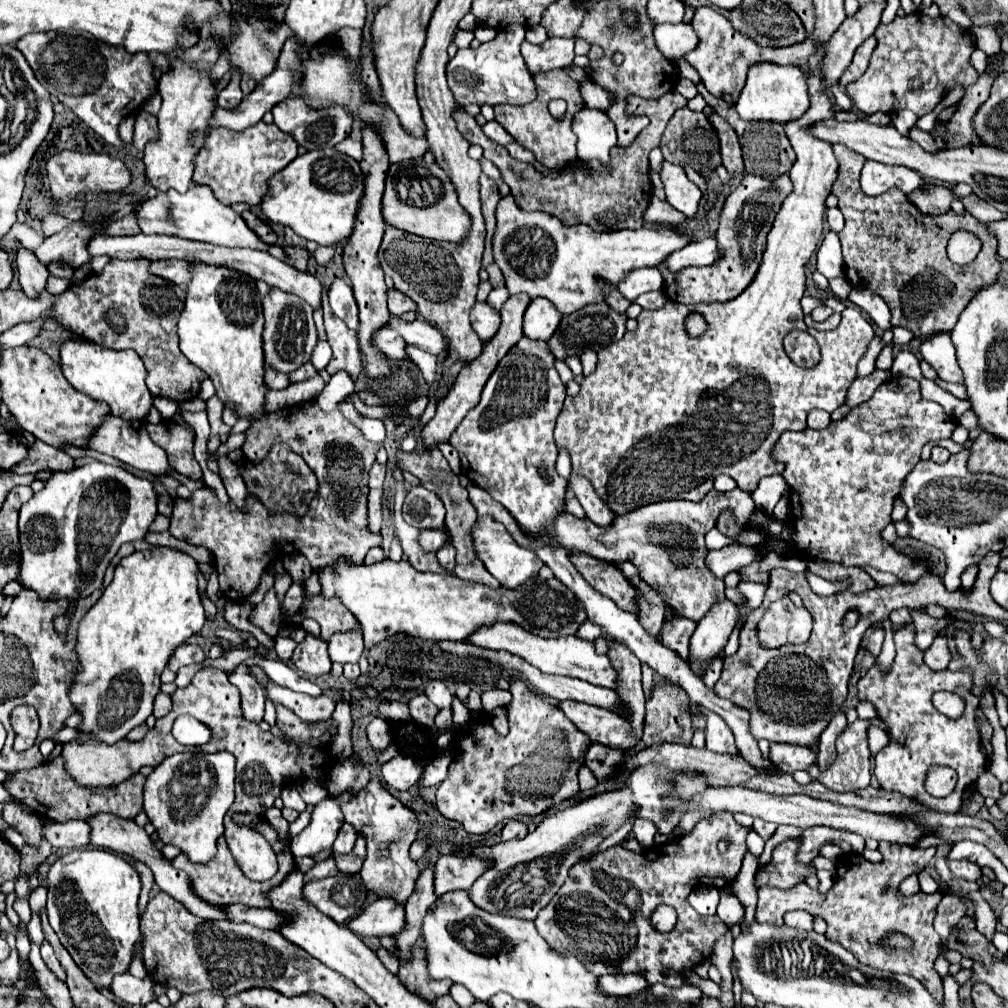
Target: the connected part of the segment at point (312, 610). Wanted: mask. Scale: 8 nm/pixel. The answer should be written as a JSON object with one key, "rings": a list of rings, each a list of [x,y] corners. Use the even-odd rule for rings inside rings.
{"rings":[[[316,596],[310,602],[303,600],[299,612],[302,612],[303,619],[311,618],[320,624],[324,640],[336,632],[360,630],[360,622],[340,604],[340,600],[324,600],[322,596]]]}

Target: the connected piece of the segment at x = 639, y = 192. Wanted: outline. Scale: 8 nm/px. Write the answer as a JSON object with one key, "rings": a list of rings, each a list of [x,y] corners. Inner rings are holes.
{"rings":[[[674,88],[674,90],[666,92],[664,96],[660,96],[658,100],[628,96],[626,102],[626,112],[629,116],[646,115],[650,118],[650,124],[638,134],[638,140],[632,142],[632,146],[614,148],[612,160],[608,164],[588,164],[588,168],[594,170],[592,178],[584,178],[584,174],[574,174],[574,172],[560,174],[558,178],[546,178],[546,176],[538,174],[530,164],[514,160],[506,152],[506,148],[488,140],[486,134],[482,132],[482,128],[478,126],[478,122],[474,120],[474,116],[466,114],[462,108],[456,108],[454,118],[456,118],[458,130],[462,132],[462,136],[470,144],[482,146],[484,158],[494,162],[494,166],[502,172],[504,182],[510,186],[512,196],[522,210],[548,212],[548,214],[560,218],[562,224],[572,226],[576,222],[582,222],[582,224],[588,224],[592,230],[600,230],[600,232],[612,232],[612,230],[622,230],[622,228],[636,230],[636,228],[644,226],[642,214],[652,196],[652,184],[650,184],[650,176],[648,176],[648,172],[650,172],[648,154],[652,148],[660,146],[662,134],[664,134],[672,114],[678,108],[684,108],[688,104],[688,100]]]}

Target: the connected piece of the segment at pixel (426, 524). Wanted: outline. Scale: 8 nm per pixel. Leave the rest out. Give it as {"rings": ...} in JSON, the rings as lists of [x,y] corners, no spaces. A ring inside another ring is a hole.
{"rings":[[[414,486],[404,500],[404,520],[420,530],[444,528],[446,508],[442,500],[426,490],[424,486]]]}

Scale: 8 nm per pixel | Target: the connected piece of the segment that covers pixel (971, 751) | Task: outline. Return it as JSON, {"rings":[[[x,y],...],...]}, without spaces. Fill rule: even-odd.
{"rings":[[[906,624],[894,630],[896,658],[888,670],[882,670],[874,664],[866,676],[858,680],[858,700],[866,700],[874,706],[878,720],[886,726],[890,742],[874,758],[874,776],[882,790],[898,792],[906,798],[912,798],[936,812],[954,814],[962,808],[964,790],[978,780],[988,764],[988,756],[982,752],[982,736],[978,728],[978,698],[970,696],[972,680],[964,672],[950,670],[930,670],[924,664],[924,652],[914,642],[916,630],[914,624]],[[938,690],[956,692],[966,698],[966,710],[958,720],[950,720],[940,714],[930,698]],[[932,766],[950,766],[958,772],[958,784],[952,794],[944,798],[934,798],[926,792],[924,780]]]}

